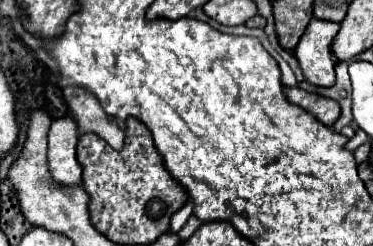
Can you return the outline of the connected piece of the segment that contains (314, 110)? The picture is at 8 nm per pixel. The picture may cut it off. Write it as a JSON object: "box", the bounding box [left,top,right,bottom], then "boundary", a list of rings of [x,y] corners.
{"box":[285,87,341,127],"boundary":[[[291,87],[285,93],[291,103],[303,107],[305,111],[309,111],[313,117],[317,117],[327,127],[331,127],[341,115],[341,107],[335,99],[329,99],[329,97],[323,97],[317,93],[309,93],[301,87]]]}

